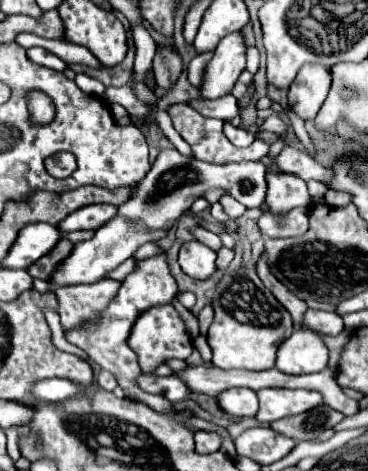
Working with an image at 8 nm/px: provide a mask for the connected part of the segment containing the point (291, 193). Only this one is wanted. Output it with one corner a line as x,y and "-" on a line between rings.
267,174
267,186
267,206
273,214
287,214
311,202
307,184
293,174

